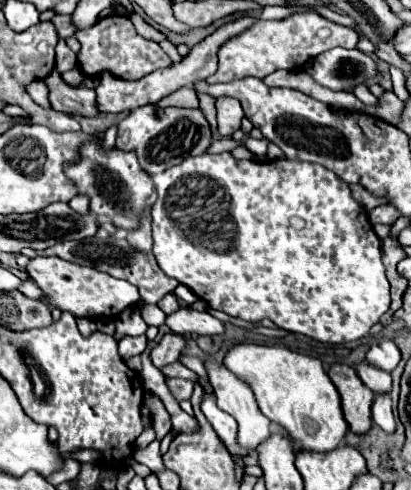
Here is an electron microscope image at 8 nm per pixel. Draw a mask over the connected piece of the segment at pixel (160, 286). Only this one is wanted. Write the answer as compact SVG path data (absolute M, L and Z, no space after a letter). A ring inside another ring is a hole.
M92 237L86 241L64 241L54 245L52 249L44 249L42 253L34 251L34 249L24 249L22 251L24 257L32 259L38 255L54 255L60 257L64 261L72 261L72 263L80 263L80 265L90 265L102 273L108 273L116 279L124 279L130 281L132 285L136 285L140 289L140 297L144 303L158 303L166 293L172 293L180 283L176 279L170 279L168 275L162 273L162 269L158 267L156 259L152 253L144 253L134 249L126 239L116 239L116 237Z

